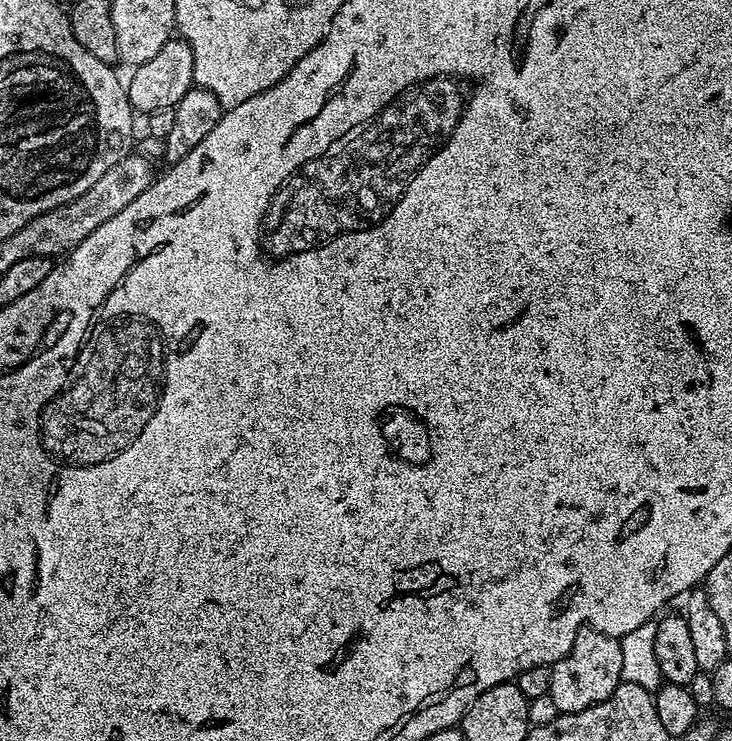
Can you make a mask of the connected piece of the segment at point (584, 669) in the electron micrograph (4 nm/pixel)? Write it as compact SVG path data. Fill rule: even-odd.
M586 627L575 635L574 644L556 664L551 665L549 696L560 713L577 713L612 696L622 682L622 648L617 637Z

